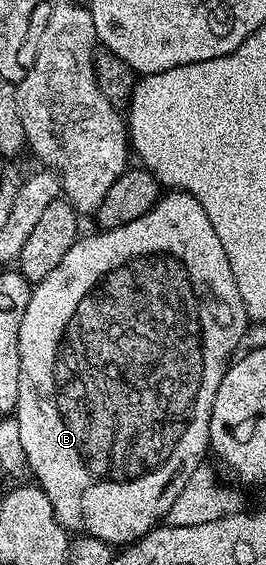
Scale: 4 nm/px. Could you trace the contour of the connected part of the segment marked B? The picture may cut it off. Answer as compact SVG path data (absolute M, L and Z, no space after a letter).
M181 190L167 191L154 205L154 208L148 210L148 214L136 218L136 222L128 222L119 228L107 228L97 234L99 236L83 235L75 240L72 250L68 250L68 254L64 254L64 258L60 258L60 266L56 266L56 270L52 270L52 274L48 274L48 278L44 278L40 283L33 285L28 310L24 310L24 322L20 322L20 334L18 335L20 394L18 395L16 419L20 426L20 443L24 446L24 454L26 455L25 467L34 471L35 478L33 477L33 479L36 481L37 487L42 489L42 493L46 495L48 502L52 502L52 510L59 522L62 523L63 528L71 534L85 534L92 538L100 538L111 546L129 546L135 540L139 540L146 535L150 529L159 527L165 521L168 510L172 510L172 502L176 502L176 497L180 494L180 490L184 490L188 478L192 478L192 474L205 461L202 459L205 458L206 452L208 456L212 402L216 398L216 390L220 390L220 382L224 378L226 369L230 367L236 353L239 351L237 348L241 346L242 339L243 342L247 339L248 317L232 269L228 264L228 257L224 254L224 248L220 244L220 239L216 236L216 231L212 230L212 222L208 218L208 214L204 214L204 206L200 206L200 202L196 202L196 198L192 194Z

